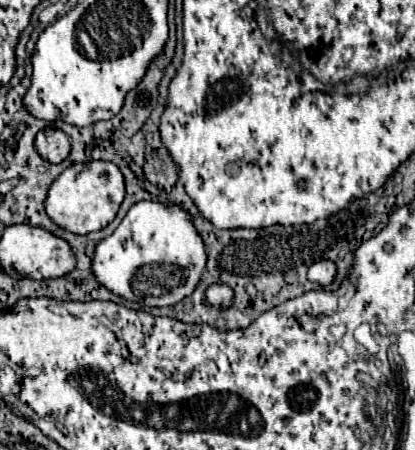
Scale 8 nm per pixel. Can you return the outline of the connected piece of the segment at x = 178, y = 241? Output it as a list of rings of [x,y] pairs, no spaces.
[[[143,200],[133,204],[127,216],[121,220],[119,228],[97,244],[93,256],[95,278],[105,288],[109,288],[113,294],[121,298],[141,302],[145,306],[173,306],[183,298],[191,296],[201,280],[205,264],[207,264],[207,248],[193,224],[191,214],[183,210],[179,204],[163,204],[157,200],[151,202]]]

